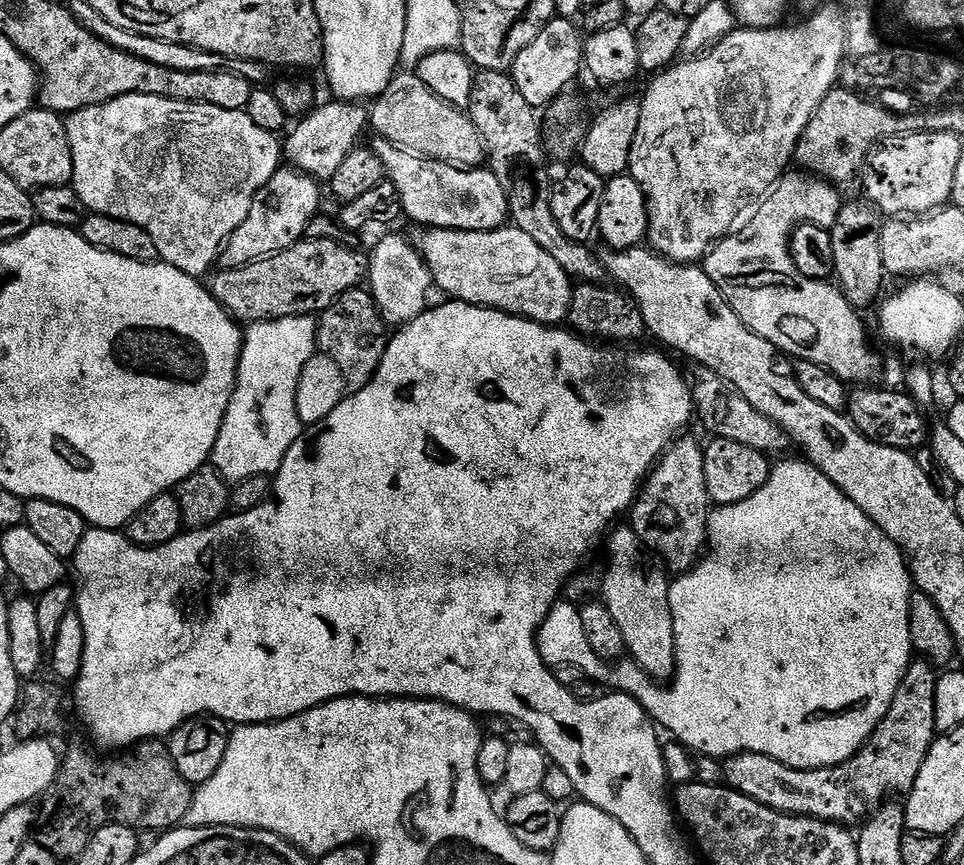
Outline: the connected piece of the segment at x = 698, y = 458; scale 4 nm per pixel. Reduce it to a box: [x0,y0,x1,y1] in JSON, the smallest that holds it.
[630,438,710,574]

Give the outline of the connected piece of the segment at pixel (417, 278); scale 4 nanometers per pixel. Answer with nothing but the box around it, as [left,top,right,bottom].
[366,236,434,326]

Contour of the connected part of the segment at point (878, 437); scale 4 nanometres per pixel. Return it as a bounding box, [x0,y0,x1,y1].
[846,386,930,452]

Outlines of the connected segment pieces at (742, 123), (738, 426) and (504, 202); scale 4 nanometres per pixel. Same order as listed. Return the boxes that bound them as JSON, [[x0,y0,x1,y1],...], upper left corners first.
[[628,2,848,264],[690,367,790,454],[370,140,509,232]]

